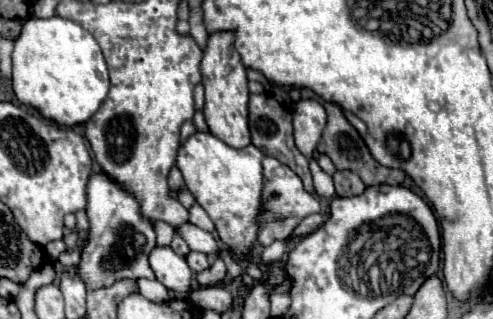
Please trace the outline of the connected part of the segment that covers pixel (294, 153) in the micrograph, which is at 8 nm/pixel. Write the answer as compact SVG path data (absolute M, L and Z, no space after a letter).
M268 92L264 94L250 94L250 104L248 104L248 122L250 122L250 134L252 134L252 144L256 148L262 150L264 156L272 156L276 160L280 160L282 164L286 164L290 170L294 170L304 188L314 194L314 184L312 184L312 174L308 168L308 158L302 156L298 152L298 148L294 146L294 138L292 138L292 118L286 116L286 110L276 102L276 98Z

